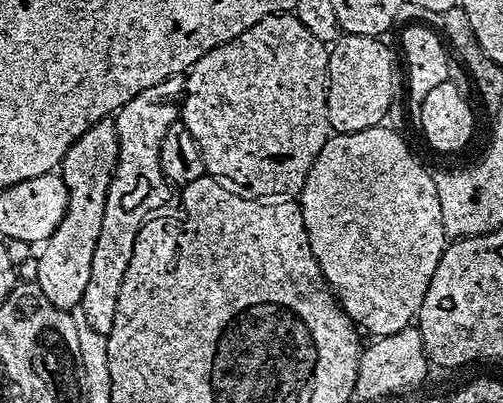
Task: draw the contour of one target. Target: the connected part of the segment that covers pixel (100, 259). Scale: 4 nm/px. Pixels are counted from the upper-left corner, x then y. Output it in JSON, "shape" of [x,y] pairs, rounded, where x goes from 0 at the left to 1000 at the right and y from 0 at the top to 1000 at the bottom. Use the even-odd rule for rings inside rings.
{"shape":[[[334,208],[300,213],[294,223],[274,228],[264,243],[243,256],[225,285],[231,400],[207,467],[197,596],[191,600],[187,638],[181,645],[171,725],[163,725],[163,744],[155,762],[163,784],[171,784],[171,804],[179,804],[179,814],[187,814],[187,824],[197,829],[211,834],[227,804],[227,764],[235,764],[243,685],[256,660],[280,551],[296,538],[298,529],[320,524],[344,499],[344,464],[320,427],[318,337],[336,308],[352,300],[352,293],[354,263],[346,243],[342,253],[342,223]]]}

